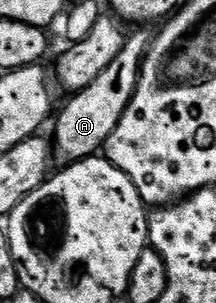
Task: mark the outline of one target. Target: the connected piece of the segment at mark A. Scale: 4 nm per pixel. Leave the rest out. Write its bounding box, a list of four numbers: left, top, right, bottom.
[54,36,146,162]

